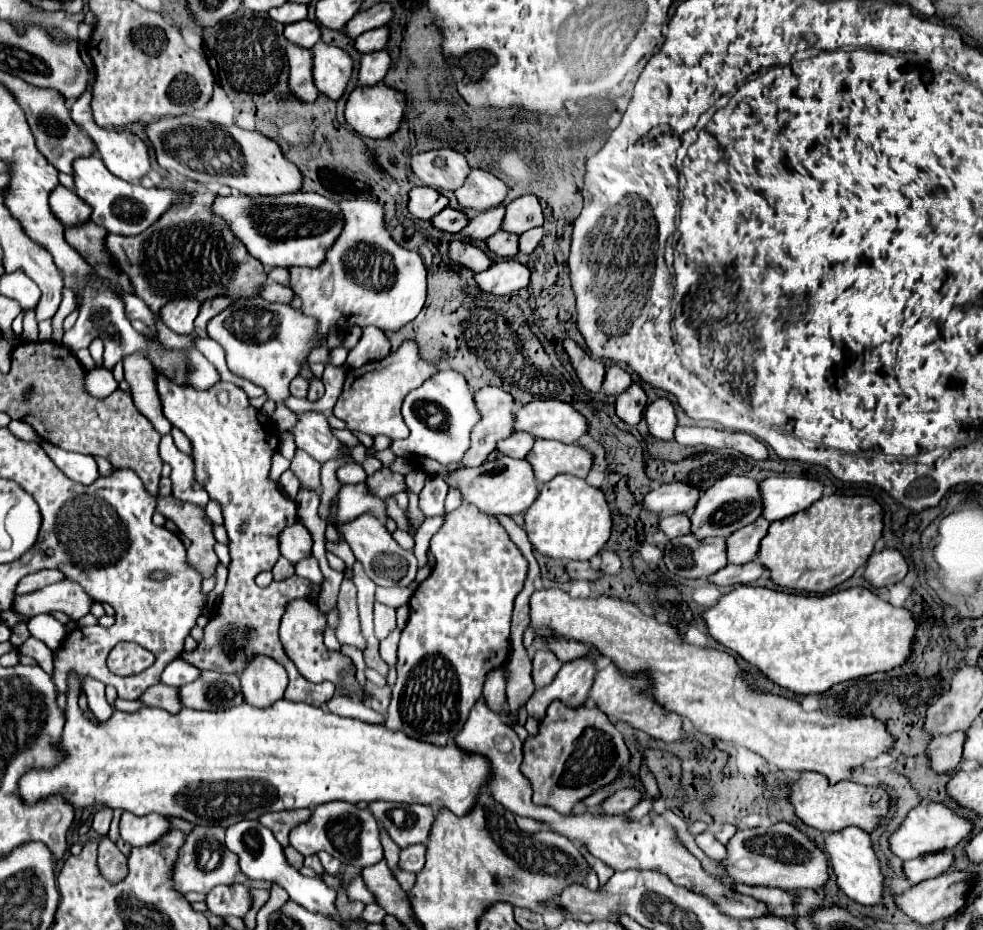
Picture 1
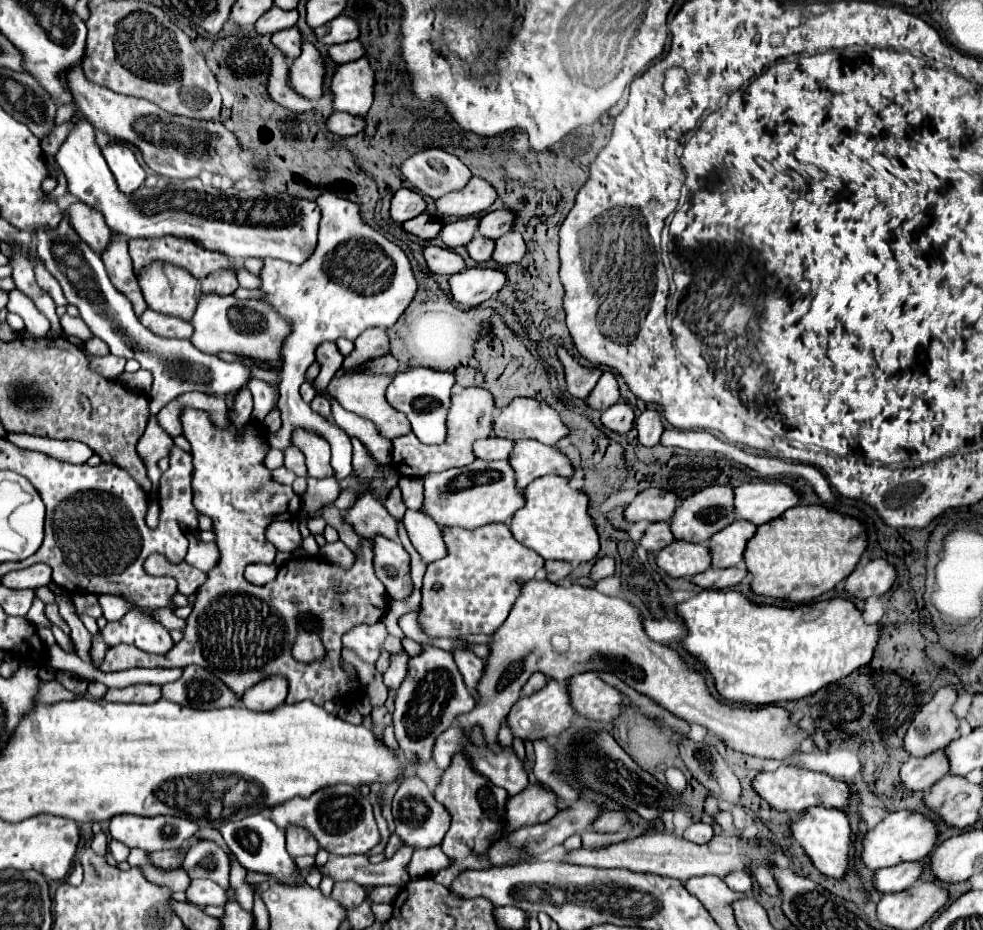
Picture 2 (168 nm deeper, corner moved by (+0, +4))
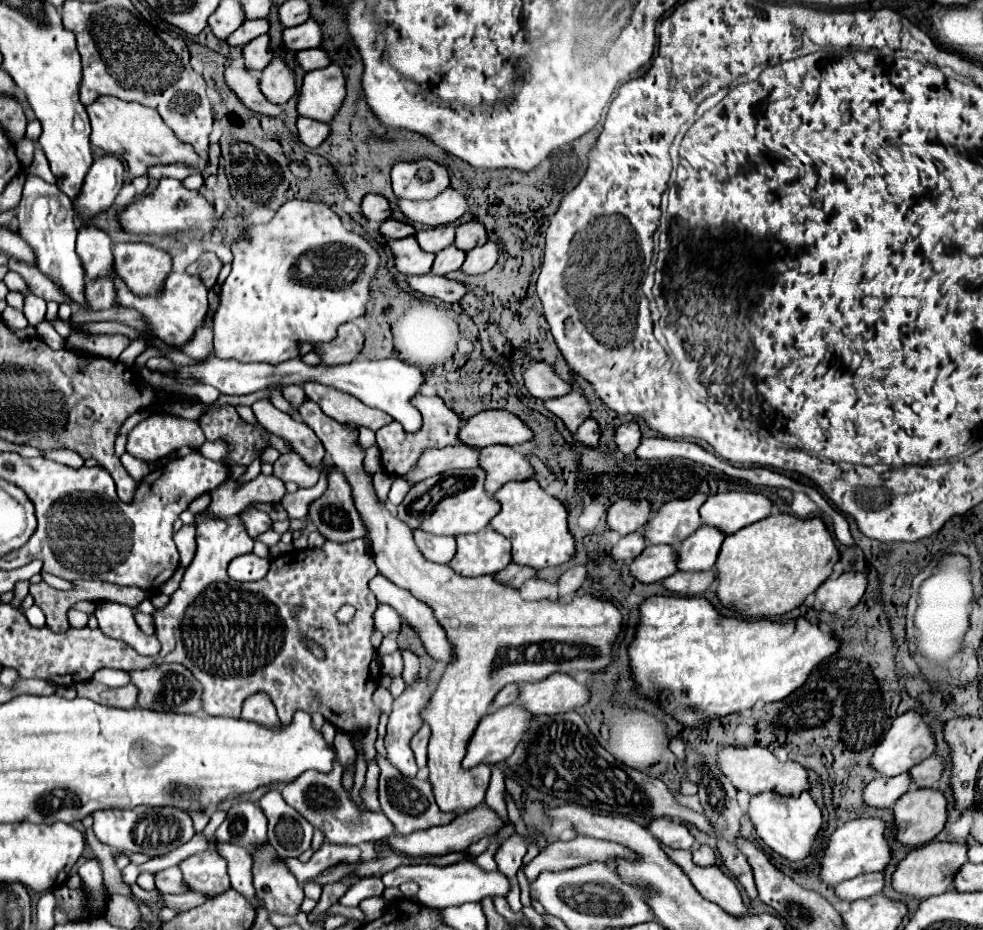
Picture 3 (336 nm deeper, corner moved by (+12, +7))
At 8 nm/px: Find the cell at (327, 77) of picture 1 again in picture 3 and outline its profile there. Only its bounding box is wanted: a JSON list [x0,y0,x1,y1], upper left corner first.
[260,55,296,105]

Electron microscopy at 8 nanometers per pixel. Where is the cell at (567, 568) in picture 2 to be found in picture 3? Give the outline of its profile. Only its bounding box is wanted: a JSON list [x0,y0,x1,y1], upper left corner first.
[494,563,536,589]

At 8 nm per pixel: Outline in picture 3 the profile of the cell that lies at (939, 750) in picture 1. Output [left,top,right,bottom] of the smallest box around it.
[862,773,912,809]

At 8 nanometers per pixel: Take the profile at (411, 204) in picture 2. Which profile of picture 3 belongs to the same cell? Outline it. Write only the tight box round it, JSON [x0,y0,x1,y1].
[360,195,390,223]

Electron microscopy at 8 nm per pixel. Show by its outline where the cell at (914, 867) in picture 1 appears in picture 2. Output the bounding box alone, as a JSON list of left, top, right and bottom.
[874,862,926,892]

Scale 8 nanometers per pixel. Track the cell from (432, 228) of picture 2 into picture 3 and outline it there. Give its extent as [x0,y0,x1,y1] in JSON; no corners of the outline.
[380,219,414,239]

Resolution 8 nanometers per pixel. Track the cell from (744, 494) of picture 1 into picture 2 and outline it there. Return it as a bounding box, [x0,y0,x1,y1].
[672,484,736,542]

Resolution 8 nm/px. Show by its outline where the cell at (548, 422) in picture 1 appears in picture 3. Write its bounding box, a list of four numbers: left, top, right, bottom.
[458,411,532,447]

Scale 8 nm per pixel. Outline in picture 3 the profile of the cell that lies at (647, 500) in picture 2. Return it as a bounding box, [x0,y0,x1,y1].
[606,499,650,537]

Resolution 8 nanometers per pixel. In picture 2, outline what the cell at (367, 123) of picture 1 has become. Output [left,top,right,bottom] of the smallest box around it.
[328,112,366,138]

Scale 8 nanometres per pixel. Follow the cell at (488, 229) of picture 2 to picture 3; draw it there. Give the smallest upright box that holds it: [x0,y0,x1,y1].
[456,221,486,251]

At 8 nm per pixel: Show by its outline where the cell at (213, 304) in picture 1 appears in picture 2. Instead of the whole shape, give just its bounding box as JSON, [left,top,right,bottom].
[200,270,238,296]

